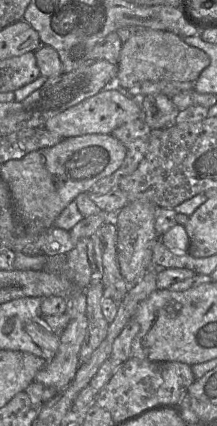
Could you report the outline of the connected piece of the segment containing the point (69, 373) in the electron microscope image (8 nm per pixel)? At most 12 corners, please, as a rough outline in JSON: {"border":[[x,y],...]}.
{"border":[[86,314],[70,319],[34,382],[63,390],[80,365]]}

